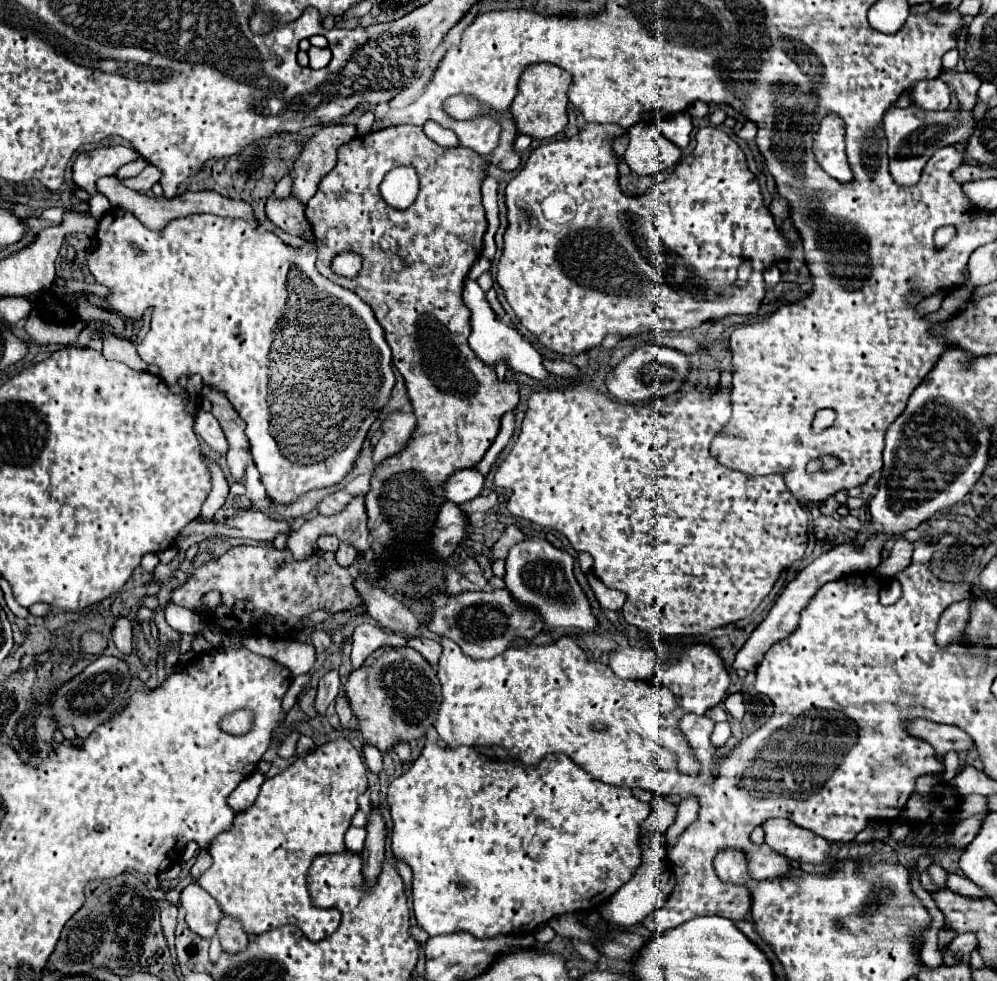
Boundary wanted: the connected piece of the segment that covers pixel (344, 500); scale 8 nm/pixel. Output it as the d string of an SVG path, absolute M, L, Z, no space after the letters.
M341 489L341 491L325 497L325 499L319 503L317 509L319 509L321 515L335 515L335 513L341 513L341 511L349 505L349 501L351 501L351 495L349 495L345 489Z

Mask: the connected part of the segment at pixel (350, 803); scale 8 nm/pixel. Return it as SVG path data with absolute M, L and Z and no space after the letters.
M347 739L325 743L323 747L295 759L285 771L265 779L255 803L235 817L231 831L219 833L219 837L211 841L209 853L213 857L213 865L197 879L197 883L219 901L225 915L243 925L247 935L261 935L275 927L295 925L309 941L329 937L337 931L341 914L334 908L317 909L311 905L305 875L315 855L347 851L345 833L351 827L351 817L359 809L357 797L365 793L367 787L367 767L363 765L359 751Z

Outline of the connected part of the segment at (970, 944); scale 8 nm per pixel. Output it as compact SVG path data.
M957 935L949 945L947 945L947 953L955 955L955 953L963 953L969 955L975 949L975 935Z

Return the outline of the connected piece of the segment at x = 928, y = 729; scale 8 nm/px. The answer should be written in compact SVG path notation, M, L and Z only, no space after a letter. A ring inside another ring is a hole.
M915 719L907 725L907 731L913 737L927 741L935 749L939 759L943 759L945 753L949 751L965 751L965 749L975 747L973 739L967 737L967 733L963 733L955 725L941 725L929 719Z

